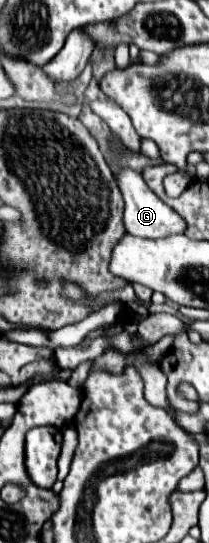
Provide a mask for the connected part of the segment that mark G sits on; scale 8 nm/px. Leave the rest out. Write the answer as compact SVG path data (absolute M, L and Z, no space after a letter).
M123 169L117 177L119 189L123 193L125 199L125 229L129 235L135 237L143 237L143 239L163 239L167 235L181 235L187 229L187 223L181 219L181 215L177 211L173 211L171 207L167 207L167 203L163 203L143 181L143 177L131 169Z

